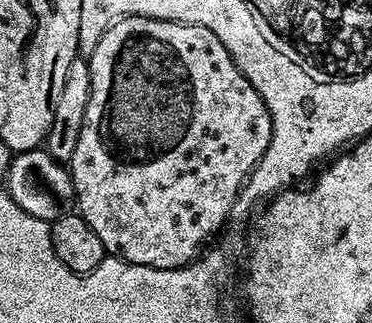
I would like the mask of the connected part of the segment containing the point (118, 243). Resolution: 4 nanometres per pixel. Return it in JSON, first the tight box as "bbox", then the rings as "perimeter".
{"bbox":[68,18,272,270],"perimeter":[[[119,18],[106,27],[96,48],[88,56],[92,72],[92,92],[88,96],[88,108],[84,111],[84,124],[80,124],[80,140],[76,140],[76,152],[72,152],[68,163],[70,176],[75,186],[77,213],[100,236],[107,255],[122,258],[132,264],[144,264],[152,268],[175,270],[178,266],[189,266],[203,253],[206,241],[225,224],[239,201],[244,183],[251,177],[261,157],[272,140],[272,120],[260,92],[248,84],[244,72],[236,68],[228,48],[216,40],[208,28],[200,28],[183,22],[165,22],[159,18]]]}

